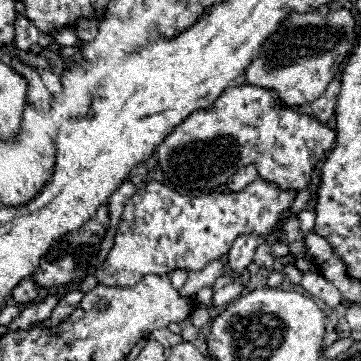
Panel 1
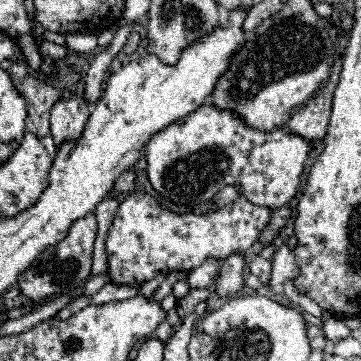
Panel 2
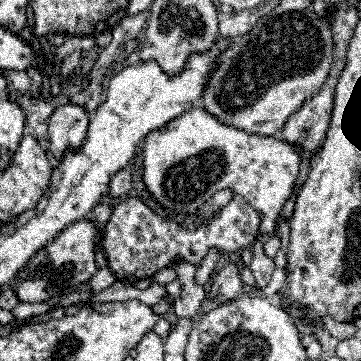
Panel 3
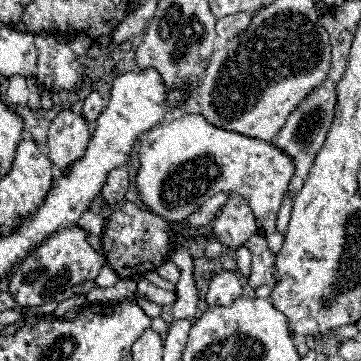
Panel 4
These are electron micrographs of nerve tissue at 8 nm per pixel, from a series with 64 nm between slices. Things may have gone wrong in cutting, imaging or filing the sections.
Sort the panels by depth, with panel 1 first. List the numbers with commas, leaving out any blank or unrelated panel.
1, 2, 3, 4

